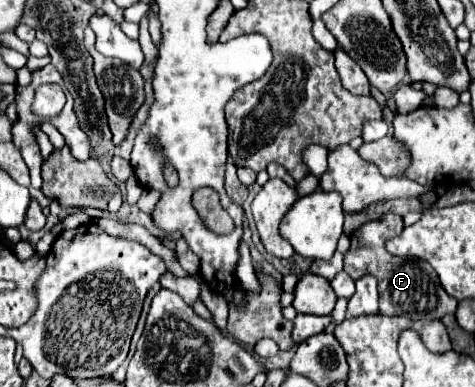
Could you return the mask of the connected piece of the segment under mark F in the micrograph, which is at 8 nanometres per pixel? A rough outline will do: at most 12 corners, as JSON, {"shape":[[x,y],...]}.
{"shape":[[394,213],[358,227],[352,279],[378,279],[382,315],[442,319],[458,301],[430,263],[386,251]]}

